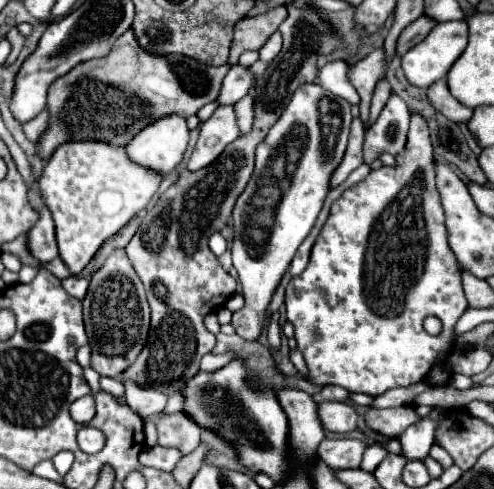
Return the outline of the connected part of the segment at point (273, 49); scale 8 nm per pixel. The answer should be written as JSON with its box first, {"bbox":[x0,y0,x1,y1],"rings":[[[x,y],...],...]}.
{"bbox":[259,32,281,62],"rings":[[[273,32],[273,34],[269,36],[269,40],[261,46],[259,58],[265,60],[265,62],[271,62],[271,60],[279,54],[279,50],[281,50],[281,32]]]}

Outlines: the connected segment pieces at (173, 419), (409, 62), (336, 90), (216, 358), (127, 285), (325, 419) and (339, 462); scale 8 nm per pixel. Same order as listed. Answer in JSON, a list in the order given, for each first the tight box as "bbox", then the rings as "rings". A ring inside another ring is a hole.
[{"bbox":[149,412,201,456],"rings":[[[177,412],[171,416],[165,414],[153,414],[149,416],[151,422],[155,422],[159,432],[159,446],[165,448],[177,448],[183,456],[191,454],[199,446],[201,428],[187,418],[185,412]]]},{"bbox":[401,22,469,88],"rings":[[[441,22],[437,24],[425,40],[421,40],[417,46],[413,46],[401,60],[403,60],[403,72],[411,84],[417,84],[419,88],[429,88],[433,82],[447,76],[453,62],[463,54],[469,40],[467,22]]]},{"bbox":[317,60,361,106],"rings":[[[335,60],[335,62],[329,62],[325,64],[321,70],[319,70],[319,78],[317,78],[317,84],[331,92],[331,94],[337,94],[341,98],[347,98],[349,104],[355,104],[359,106],[361,98],[357,94],[357,90],[349,84],[347,80],[347,68],[349,64],[343,62],[343,60]]]},{"bbox":[200,353,233,372],"rings":[[[225,353],[221,355],[207,354],[201,359],[200,370],[205,370],[205,372],[219,370],[231,362],[232,359],[233,355],[231,353]]]},{"bbox":[83,250,149,376],"rings":[[[115,250],[91,276],[87,296],[83,298],[83,320],[91,346],[91,368],[101,376],[121,376],[121,372],[145,346],[149,316],[149,304],[139,276],[135,274],[125,250]]]},{"bbox":[317,402,357,434],"rings":[[[321,402],[317,404],[317,414],[323,430],[347,434],[357,428],[357,412],[345,402]]]},{"bbox":[317,438,365,470],"rings":[[[341,438],[341,440],[323,440],[317,452],[325,464],[329,464],[335,470],[343,470],[343,468],[359,468],[363,450],[365,450],[363,442]]]}]

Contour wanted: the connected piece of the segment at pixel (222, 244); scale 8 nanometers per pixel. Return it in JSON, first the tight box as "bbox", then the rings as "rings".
{"bbox":[209,232,227,256],"rings":[[[215,232],[215,234],[209,236],[209,248],[211,248],[217,256],[221,256],[221,254],[225,252],[225,248],[227,248],[227,242],[225,242],[225,238],[223,238],[219,232]]]}

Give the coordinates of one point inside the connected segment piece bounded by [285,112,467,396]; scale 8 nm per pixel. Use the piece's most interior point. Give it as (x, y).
(392, 278)

